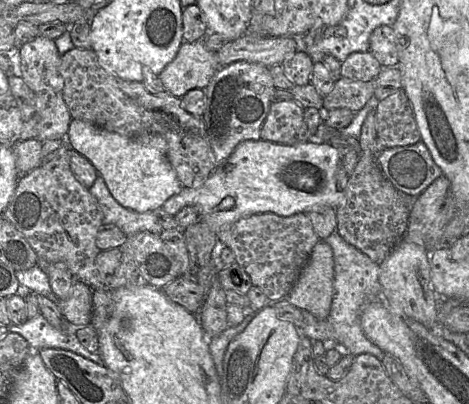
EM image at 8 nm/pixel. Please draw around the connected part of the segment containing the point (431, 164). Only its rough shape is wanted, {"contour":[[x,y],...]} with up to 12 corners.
{"contour":[[422,140],[385,148],[377,162],[414,197],[442,176]]}

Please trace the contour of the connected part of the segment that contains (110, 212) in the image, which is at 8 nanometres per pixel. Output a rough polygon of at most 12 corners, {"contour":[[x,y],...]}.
{"contour":[[98,175],[89,190],[103,213],[127,236],[164,231],[156,212],[120,205]]}

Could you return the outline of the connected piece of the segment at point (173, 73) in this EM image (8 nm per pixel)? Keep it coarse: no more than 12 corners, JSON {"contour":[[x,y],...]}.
{"contour":[[201,40],[184,41],[158,78],[181,98],[220,68]]}

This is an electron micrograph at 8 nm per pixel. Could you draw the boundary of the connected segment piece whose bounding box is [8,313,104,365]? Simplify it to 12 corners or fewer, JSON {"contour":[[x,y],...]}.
{"contour":[[39,313],[9,332],[21,335],[33,351],[44,348],[75,352],[99,365],[99,352],[92,353],[76,333],[53,327]]}

